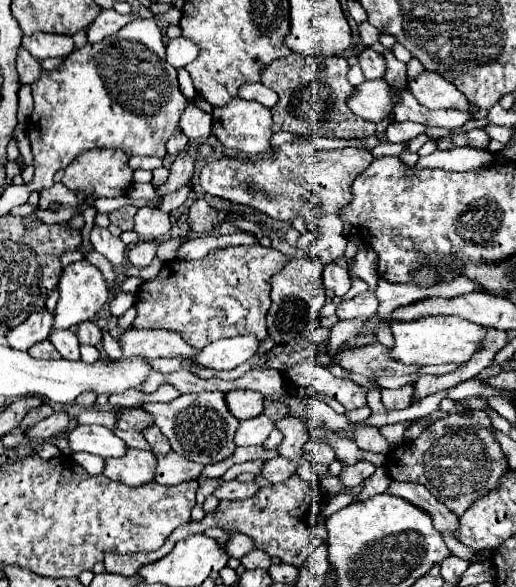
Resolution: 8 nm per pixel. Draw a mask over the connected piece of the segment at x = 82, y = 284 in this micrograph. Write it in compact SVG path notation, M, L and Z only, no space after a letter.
M87 259L75 261L63 269L63 275L59 281L59 291L61 291L61 299L55 307L53 329L69 329L69 327L75 327L83 321L93 319L95 313L105 305L105 301L109 297L107 283L105 283L101 271L95 265L91 265Z

